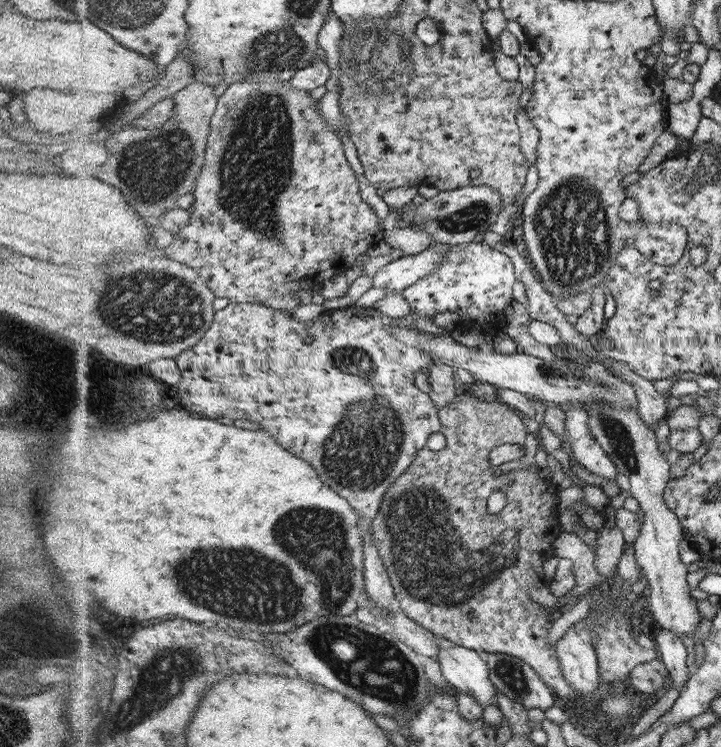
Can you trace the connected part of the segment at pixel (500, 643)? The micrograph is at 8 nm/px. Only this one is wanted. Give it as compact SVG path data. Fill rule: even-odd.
M466 394L457 396L449 406L442 407L441 410L442 430L446 439L446 446L438 451L429 449L427 446L417 454L416 460L404 474L398 477L392 485L389 486L388 492L382 499L381 506L377 510L376 516L372 520L373 545L377 546L378 554L381 555L382 564L389 573L389 578L393 583L395 598L400 603L400 610L411 618L415 623L422 626L426 630L433 632L438 637L444 638L447 642L455 643L458 646L468 648L470 650L484 650L487 652L498 652L511 654L516 658L529 663L531 667L540 675L542 680L552 688L553 694L557 697L563 697L562 702L565 704L565 710L572 710L572 717L575 718L576 724L586 724L586 710L582 707L583 702L579 699L579 694L573 689L573 686L567 681L561 669L561 662L557 655L556 644L548 643L548 630L553 621L558 618L558 613L550 608L537 604L530 598L530 592L537 588L550 587L551 580L544 575L542 564L544 560L555 556L555 540L563 533L562 524L560 524L560 516L562 510L558 506L558 498L556 493L558 487L552 483L552 480L542 478L542 470L538 470L537 465L526 466L526 469L502 473L501 470L496 472L492 469L492 464L488 457L490 451L496 446L502 444L520 444L524 447L524 438L530 438L530 426L526 426L528 418L523 415L522 410L509 406L506 402L500 400L495 402L485 402L482 398L474 398L474 394ZM492 492L504 492L507 497L507 505L497 514L488 513L488 496Z

